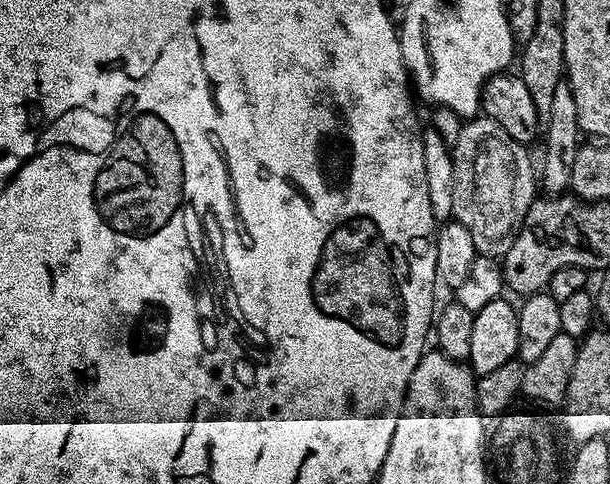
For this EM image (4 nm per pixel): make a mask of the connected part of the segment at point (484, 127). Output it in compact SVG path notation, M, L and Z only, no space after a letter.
M485 115L467 120L452 145L453 220L468 227L479 254L501 254L507 248L508 238L521 225L528 207L536 200L536 169L530 166L526 149L523 142L512 139L500 123Z

